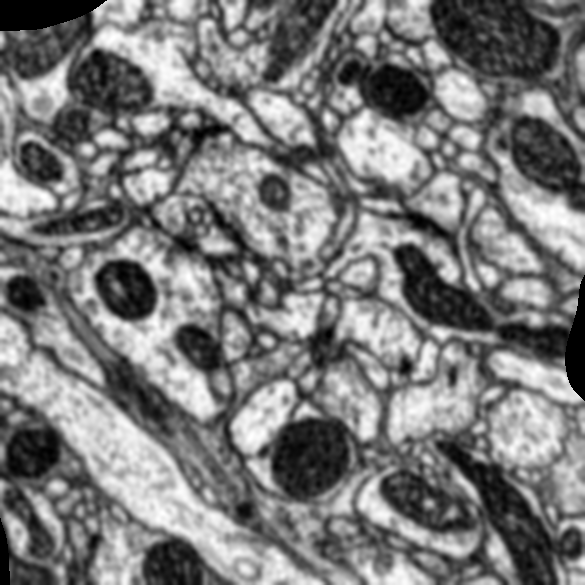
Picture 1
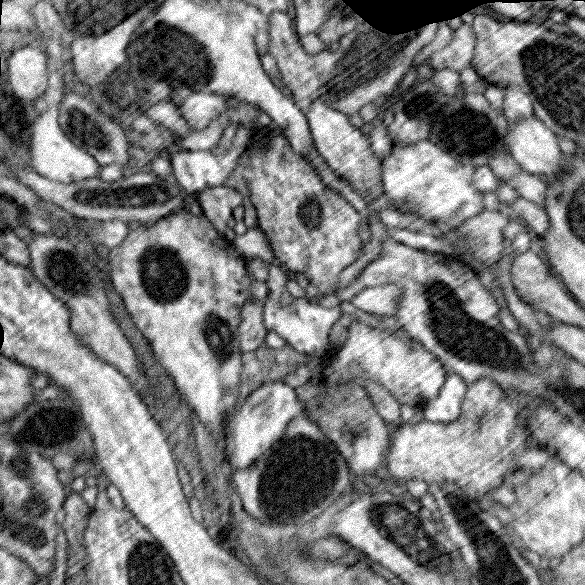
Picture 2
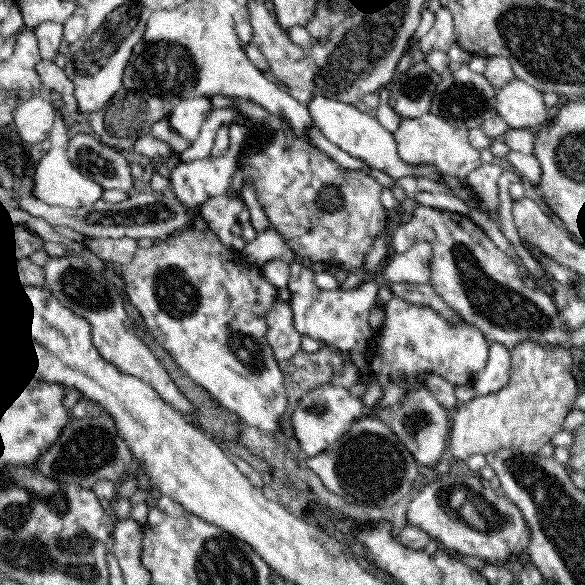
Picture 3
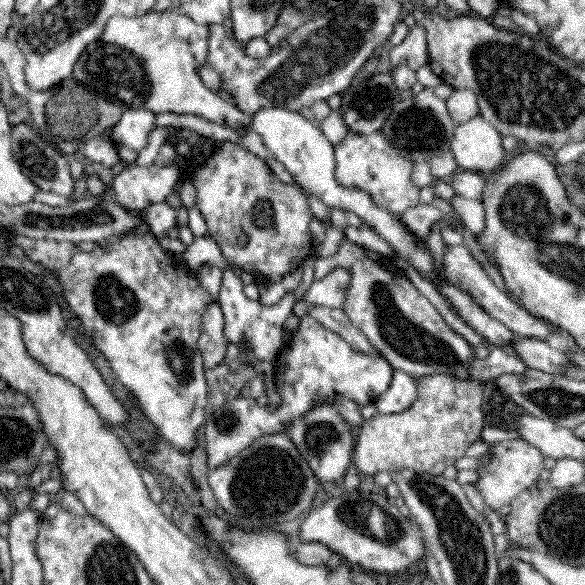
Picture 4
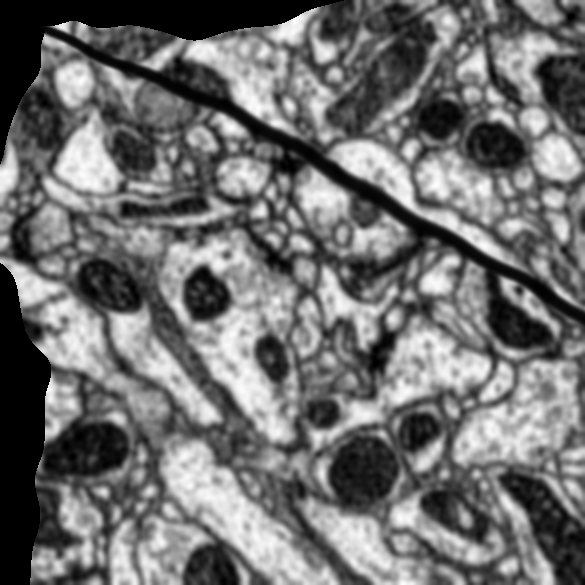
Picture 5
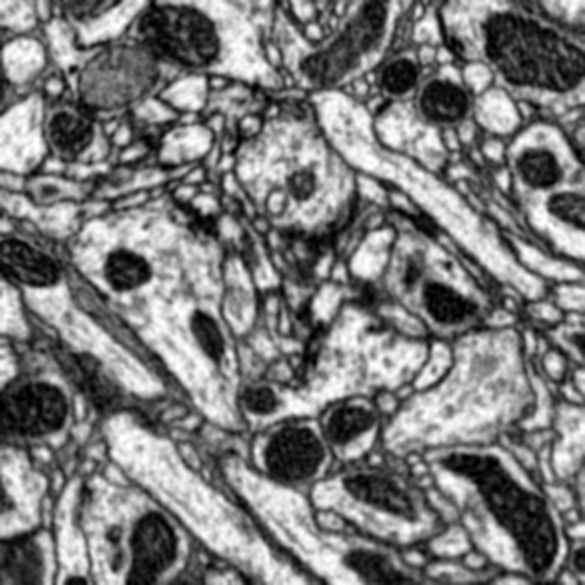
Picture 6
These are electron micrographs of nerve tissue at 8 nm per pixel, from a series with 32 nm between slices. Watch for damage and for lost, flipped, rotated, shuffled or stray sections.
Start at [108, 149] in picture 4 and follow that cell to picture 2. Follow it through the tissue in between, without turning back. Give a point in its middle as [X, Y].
[143, 123]

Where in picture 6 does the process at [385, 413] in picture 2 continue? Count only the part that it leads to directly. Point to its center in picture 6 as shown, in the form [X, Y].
[386, 402]

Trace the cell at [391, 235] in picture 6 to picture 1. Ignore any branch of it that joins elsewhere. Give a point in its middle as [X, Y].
[363, 277]

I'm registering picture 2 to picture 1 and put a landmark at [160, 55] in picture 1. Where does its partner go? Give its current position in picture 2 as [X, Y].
[227, 36]

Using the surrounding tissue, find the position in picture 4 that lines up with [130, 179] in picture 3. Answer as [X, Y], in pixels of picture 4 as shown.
[69, 182]

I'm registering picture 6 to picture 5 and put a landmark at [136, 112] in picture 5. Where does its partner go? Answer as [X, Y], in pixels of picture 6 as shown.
[81, 89]

